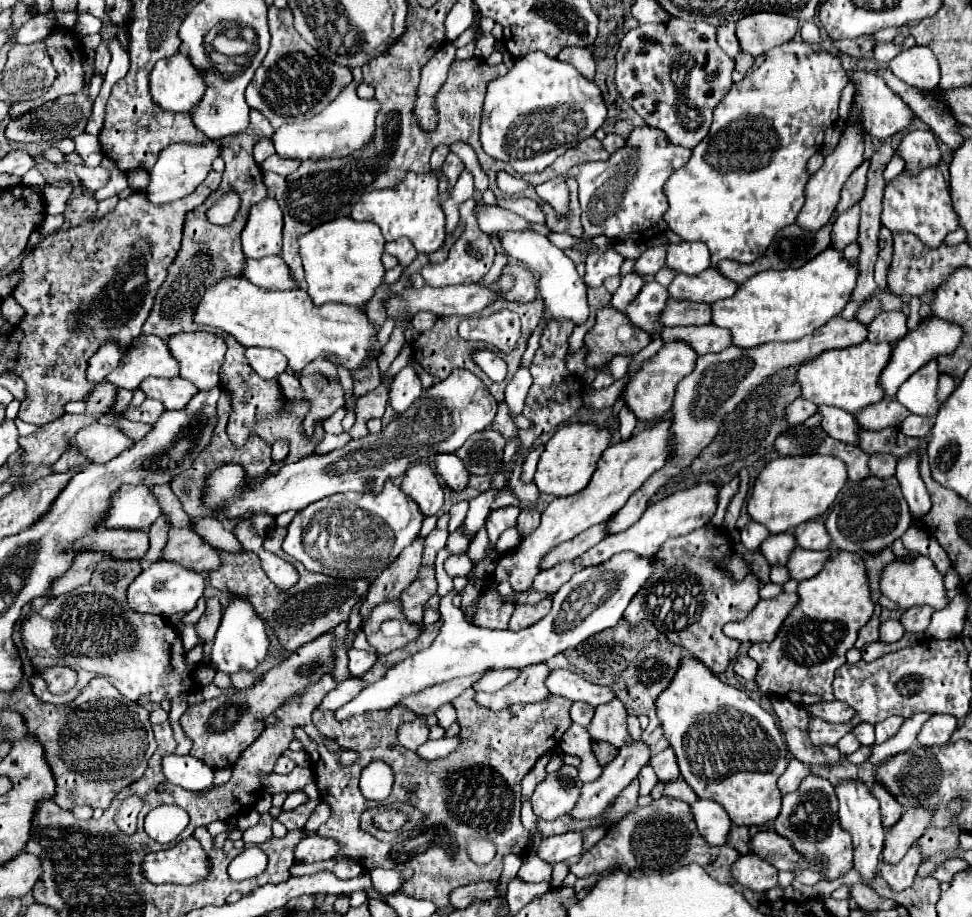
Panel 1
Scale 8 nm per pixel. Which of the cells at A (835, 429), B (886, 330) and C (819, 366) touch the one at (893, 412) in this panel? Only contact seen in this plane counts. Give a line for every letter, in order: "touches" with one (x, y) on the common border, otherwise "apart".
A: touches (856, 422)
B: apart
C: touches (869, 405)

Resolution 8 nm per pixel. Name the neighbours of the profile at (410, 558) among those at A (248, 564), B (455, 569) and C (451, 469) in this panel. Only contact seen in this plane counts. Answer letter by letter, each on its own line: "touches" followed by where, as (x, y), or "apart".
A: touches (367, 589)
B: apart
C: apart

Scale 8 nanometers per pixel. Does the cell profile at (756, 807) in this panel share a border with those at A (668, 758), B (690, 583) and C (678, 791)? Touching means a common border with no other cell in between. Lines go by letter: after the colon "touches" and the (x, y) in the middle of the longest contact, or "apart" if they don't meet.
A: touches (676, 760)
B: touches (704, 664)
C: touches (689, 785)

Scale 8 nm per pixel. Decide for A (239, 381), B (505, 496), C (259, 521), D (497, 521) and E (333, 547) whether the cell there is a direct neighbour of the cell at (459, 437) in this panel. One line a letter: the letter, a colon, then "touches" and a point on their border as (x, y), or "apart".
A: touches (289, 463)
B: apart
C: touches (264, 512)
D: apart
E: touches (346, 492)

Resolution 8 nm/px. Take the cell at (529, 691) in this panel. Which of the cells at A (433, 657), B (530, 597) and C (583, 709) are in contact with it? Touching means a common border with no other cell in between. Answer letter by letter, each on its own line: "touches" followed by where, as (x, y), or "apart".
A: touches (532, 664)
B: apart
C: apart

